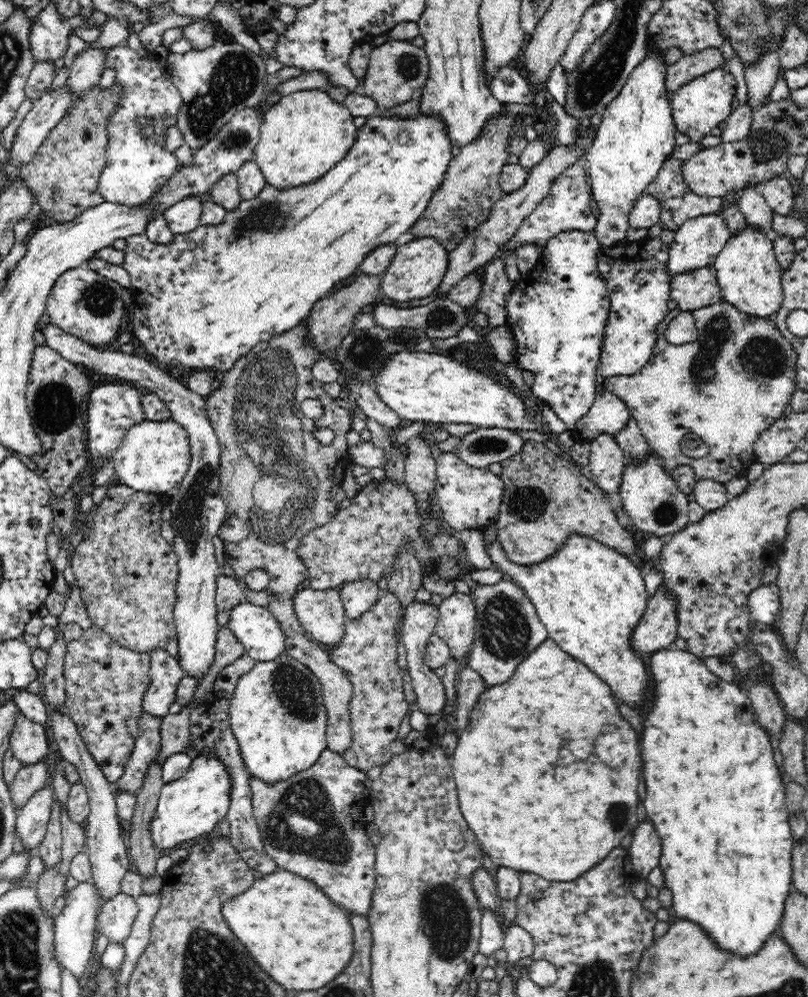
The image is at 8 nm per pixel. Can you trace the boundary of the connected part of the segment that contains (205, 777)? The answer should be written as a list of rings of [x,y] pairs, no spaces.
[[[199,754],[193,759],[191,768],[174,782],[164,784],[151,816],[148,830],[152,833],[152,847],[169,853],[188,842],[208,840],[218,833],[220,822],[225,819],[230,804],[230,781],[224,767],[217,758],[206,758]]]

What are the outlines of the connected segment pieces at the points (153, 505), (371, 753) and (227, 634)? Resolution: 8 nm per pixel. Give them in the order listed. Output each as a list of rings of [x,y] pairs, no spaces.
[[[111,479],[107,484],[106,497],[102,500],[102,504],[96,509],[94,514],[92,526],[89,528],[88,534],[74,546],[74,550],[69,555],[69,565],[75,576],[75,582],[78,590],[80,590],[80,596],[83,600],[83,604],[87,610],[87,614],[90,620],[93,622],[93,626],[97,626],[102,629],[106,634],[110,635],[120,646],[129,648],[136,652],[148,652],[159,648],[159,650],[165,650],[170,640],[177,640],[176,625],[174,625],[174,606],[178,597],[176,596],[176,584],[178,582],[178,557],[176,551],[172,546],[172,543],[167,542],[162,537],[162,509],[171,506],[172,493],[146,493],[136,492],[133,488],[120,484],[116,480]]]
[[[390,590],[383,592],[380,600],[374,604],[368,612],[362,614],[358,620],[348,618],[346,622],[346,636],[337,646],[334,646],[333,652],[328,654],[330,659],[338,665],[348,679],[352,681],[353,694],[350,704],[351,713],[351,732],[353,735],[351,748],[358,758],[357,767],[366,772],[372,768],[382,768],[387,765],[392,758],[389,746],[390,743],[398,739],[400,726],[404,716],[408,715],[409,703],[406,701],[404,689],[402,687],[403,669],[398,664],[399,642],[394,637],[396,621],[401,615],[400,601],[398,597]]]
[[[228,625],[220,627],[217,632],[216,642],[214,643],[214,660],[210,664],[208,671],[202,676],[202,684],[196,688],[196,697],[200,700],[201,696],[212,686],[218,673],[225,666],[231,664],[245,654],[245,648],[238,640],[237,636],[230,630]]]

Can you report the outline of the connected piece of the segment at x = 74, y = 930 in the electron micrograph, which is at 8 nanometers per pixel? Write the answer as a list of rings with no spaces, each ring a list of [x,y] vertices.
[[[82,882],[65,898],[64,908],[53,922],[53,959],[60,971],[67,970],[75,979],[84,979],[92,954],[94,954],[95,926],[97,924],[97,892],[91,882]]]

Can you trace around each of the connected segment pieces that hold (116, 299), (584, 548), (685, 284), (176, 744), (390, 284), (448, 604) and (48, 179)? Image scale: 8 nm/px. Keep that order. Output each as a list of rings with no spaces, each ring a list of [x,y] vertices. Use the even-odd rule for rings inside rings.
[[[87,266],[72,268],[58,277],[48,296],[46,312],[49,320],[62,331],[75,336],[96,350],[110,346],[118,338],[120,326],[126,318],[122,287],[114,280],[108,280],[93,272]]]
[[[576,532],[566,536],[552,556],[529,565],[510,562],[498,541],[492,547],[486,543],[486,549],[494,564],[497,564],[496,568],[502,569],[525,592],[535,606],[547,630],[547,636],[556,641],[564,652],[588,664],[590,670],[596,672],[602,680],[606,680],[612,686],[614,694],[624,702],[638,704],[646,698],[646,686],[648,686],[646,668],[638,657],[640,654],[631,649],[629,641],[632,629],[641,619],[647,605],[643,575],[632,557],[616,551],[602,541],[594,540],[590,535]]]
[[[706,265],[688,272],[676,273],[671,276],[671,299],[676,300],[682,311],[693,311],[723,299],[723,293],[717,282],[716,271],[713,266]]]
[[[184,706],[180,714],[170,714],[160,723],[161,751],[157,756],[159,762],[164,762],[170,755],[191,750],[189,714],[190,709]]]
[[[420,236],[405,244],[396,244],[396,254],[390,267],[380,276],[384,296],[396,302],[410,302],[430,296],[442,282],[449,263],[449,251],[433,236]]]
[[[455,591],[438,604],[440,618],[435,633],[444,638],[454,658],[462,658],[472,641],[477,628],[476,603],[471,593]]]
[[[115,84],[102,94],[97,86],[84,92],[80,100],[71,104],[66,116],[50,130],[34,160],[20,168],[18,179],[26,181],[26,187],[30,187],[32,198],[37,198],[43,213],[58,223],[70,222],[86,208],[105,201],[98,190],[98,178],[107,161],[106,123],[115,111],[120,93]]]

